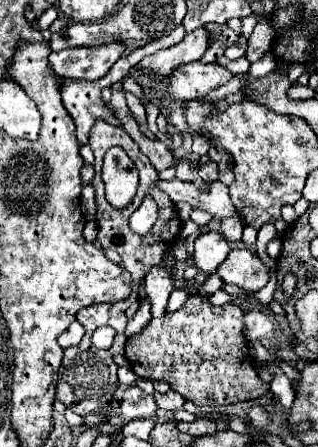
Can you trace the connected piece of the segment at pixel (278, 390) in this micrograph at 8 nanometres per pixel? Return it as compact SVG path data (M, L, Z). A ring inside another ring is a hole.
M266 362L268 370L274 374L274 380L270 382L270 390L272 394L278 398L278 402L284 406L284 408L290 408L292 402L294 402L294 390L290 386L290 380L286 378L286 374L274 364L274 362Z

